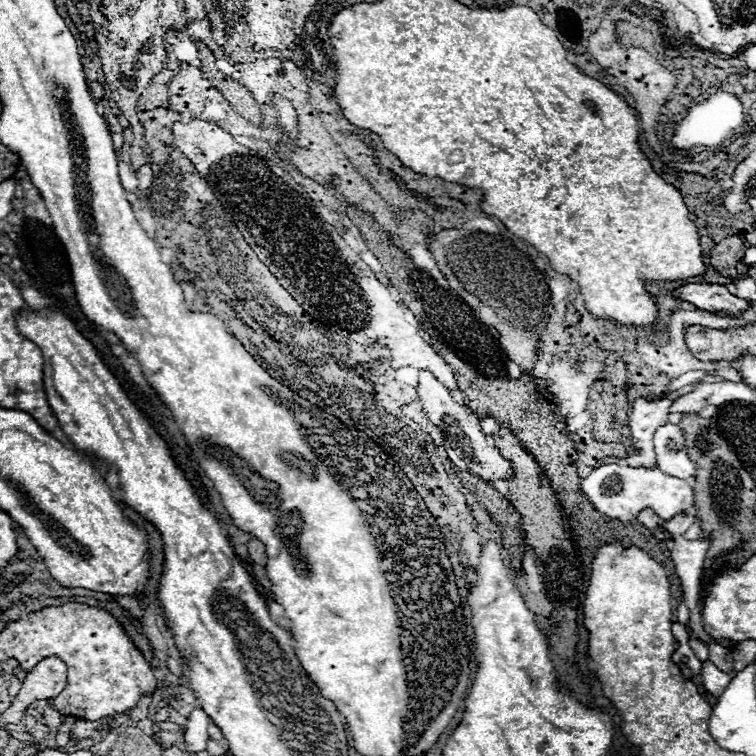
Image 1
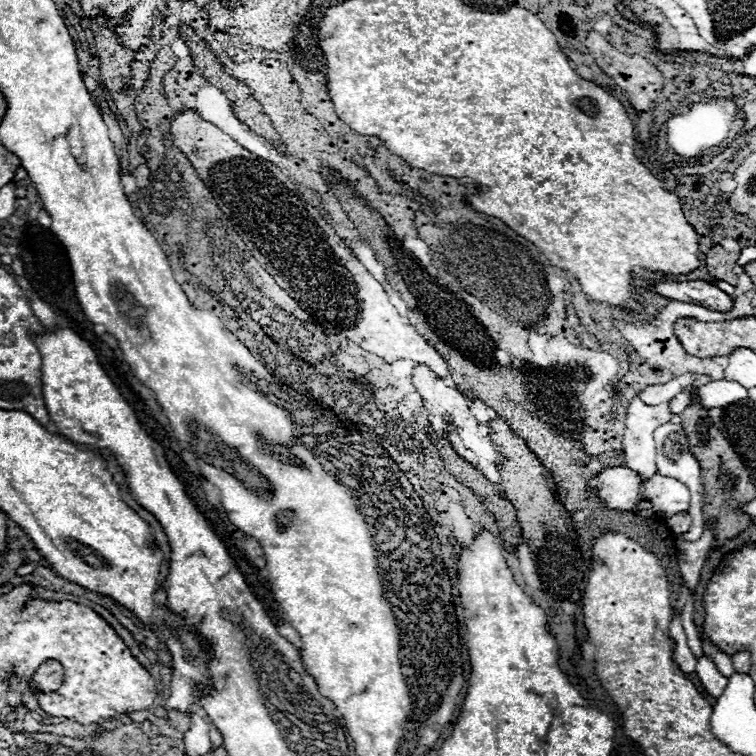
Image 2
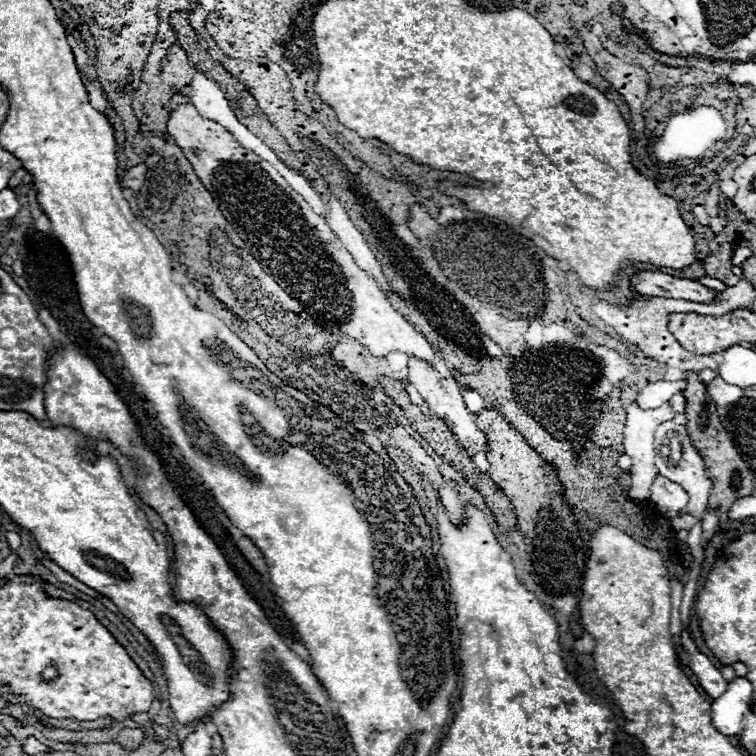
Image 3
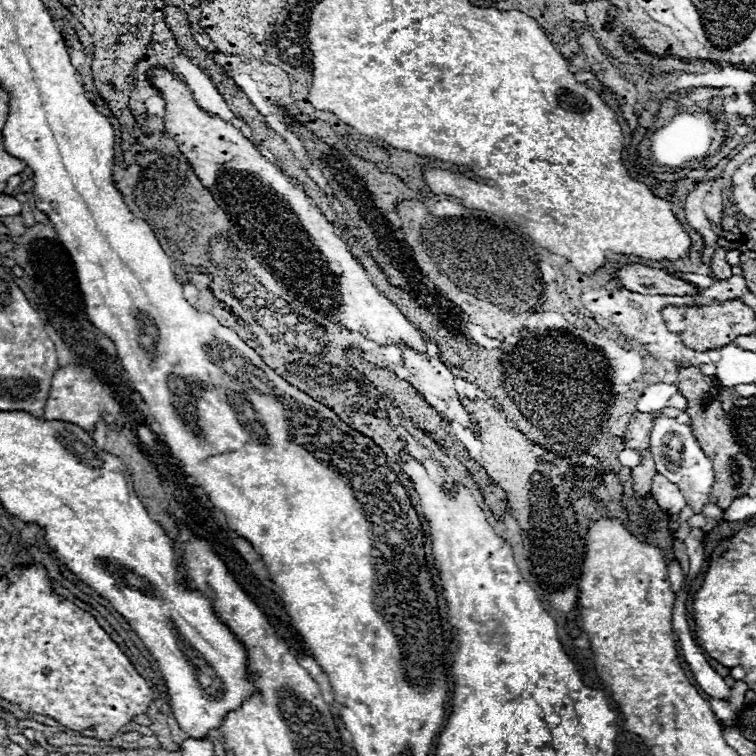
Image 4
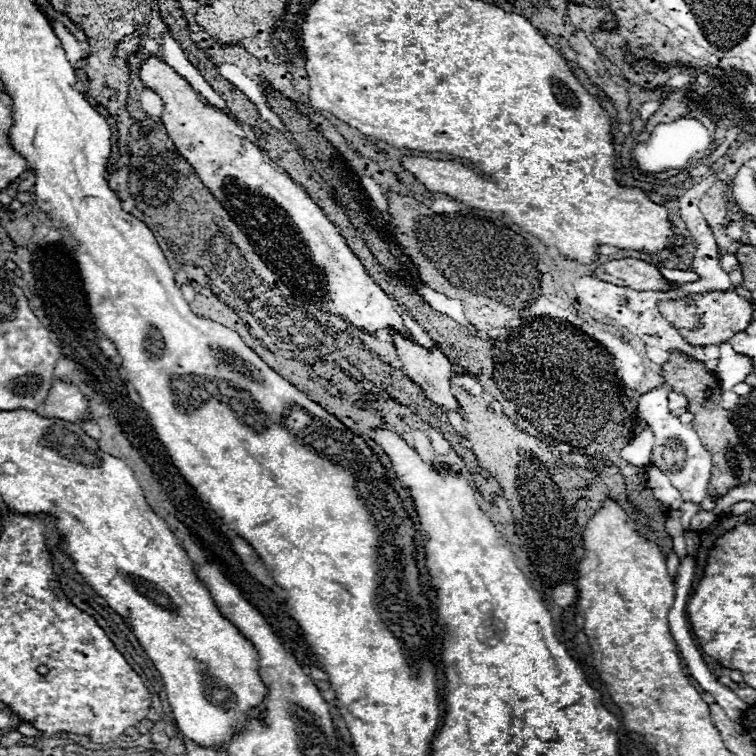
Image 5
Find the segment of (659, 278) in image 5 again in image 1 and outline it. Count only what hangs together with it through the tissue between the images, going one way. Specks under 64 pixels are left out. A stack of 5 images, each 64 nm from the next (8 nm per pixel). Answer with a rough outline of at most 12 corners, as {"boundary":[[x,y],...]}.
{"boundary":[[686,284],[674,290],[698,308],[740,316],[752,306],[720,284]]}

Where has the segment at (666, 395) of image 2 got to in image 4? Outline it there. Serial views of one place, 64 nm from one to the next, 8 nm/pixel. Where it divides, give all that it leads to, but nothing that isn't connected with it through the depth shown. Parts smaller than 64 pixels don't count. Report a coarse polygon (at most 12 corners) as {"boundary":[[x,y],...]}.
{"boundary":[[652,384],[638,400],[640,412],[656,414],[668,406],[676,384]]}

